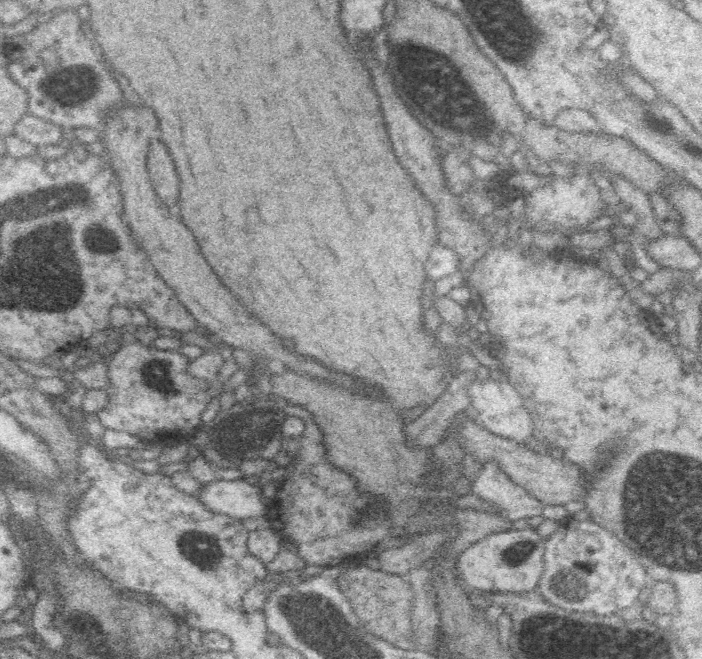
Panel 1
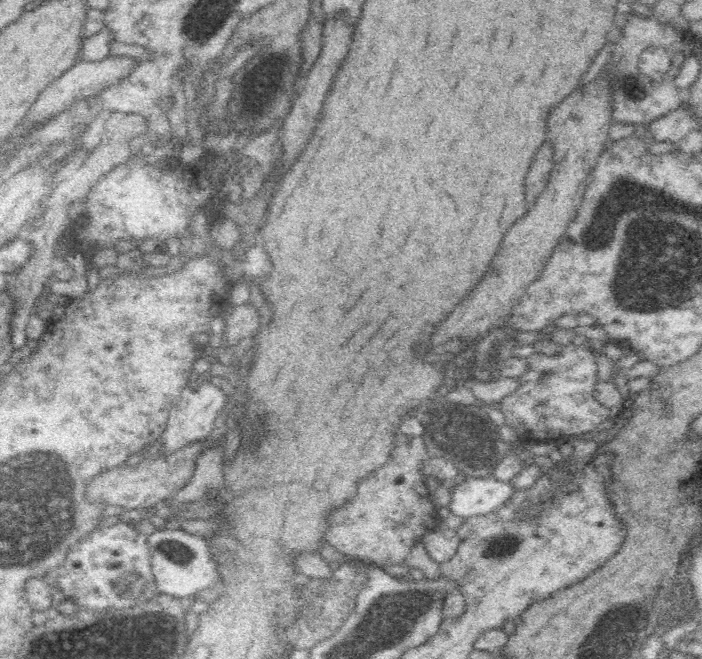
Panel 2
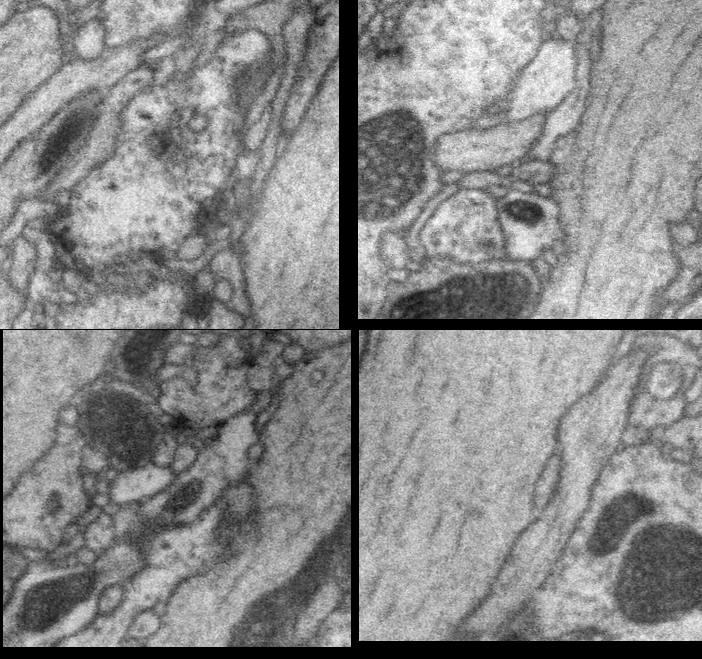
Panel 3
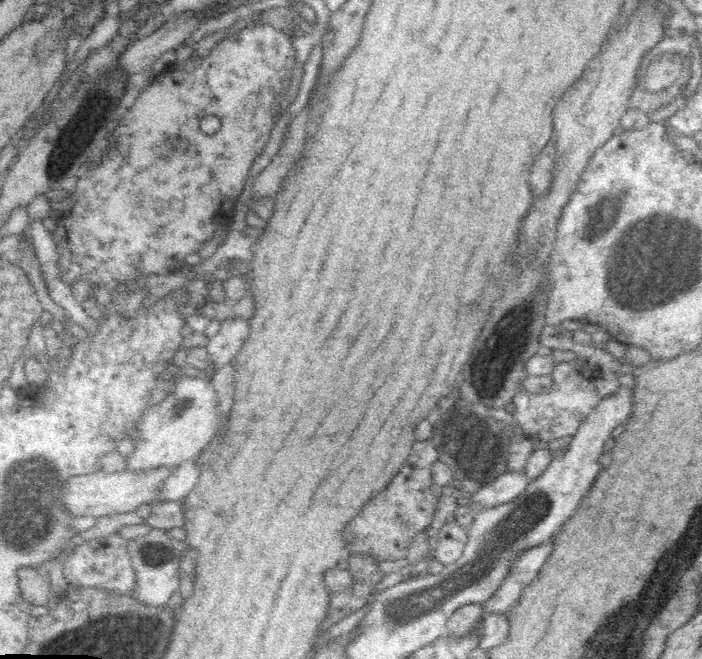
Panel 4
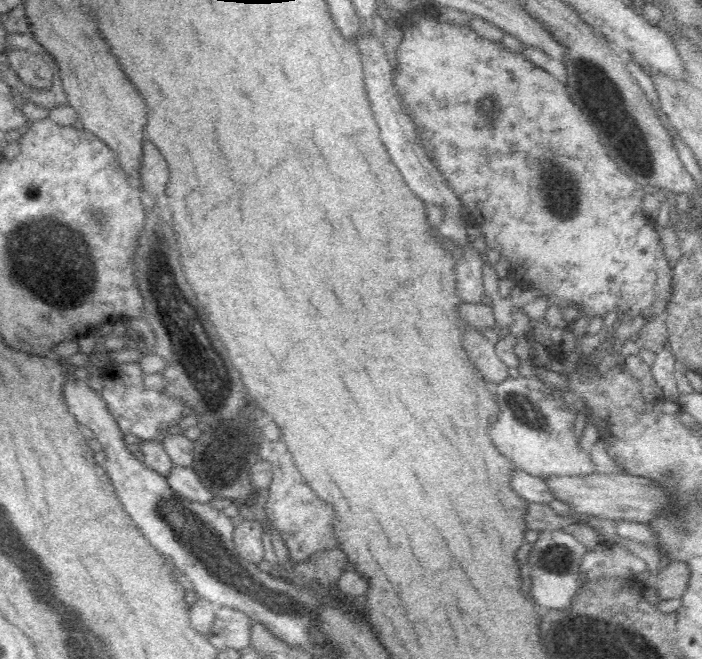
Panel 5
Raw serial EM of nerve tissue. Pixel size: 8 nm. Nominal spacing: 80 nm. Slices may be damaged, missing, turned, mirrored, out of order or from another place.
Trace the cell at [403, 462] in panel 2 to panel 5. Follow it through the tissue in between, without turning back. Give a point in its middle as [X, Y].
[305, 523]

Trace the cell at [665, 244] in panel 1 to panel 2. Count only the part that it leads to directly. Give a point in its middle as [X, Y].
[15, 255]

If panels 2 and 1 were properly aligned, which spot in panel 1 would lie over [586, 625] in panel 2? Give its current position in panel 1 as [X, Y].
[115, 625]

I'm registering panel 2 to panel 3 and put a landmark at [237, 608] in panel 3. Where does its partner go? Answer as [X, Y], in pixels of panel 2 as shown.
[585, 621]

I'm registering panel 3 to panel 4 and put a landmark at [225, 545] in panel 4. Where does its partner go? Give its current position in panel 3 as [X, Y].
[583, 205]

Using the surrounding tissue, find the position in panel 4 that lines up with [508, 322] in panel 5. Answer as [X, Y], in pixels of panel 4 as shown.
[193, 322]

